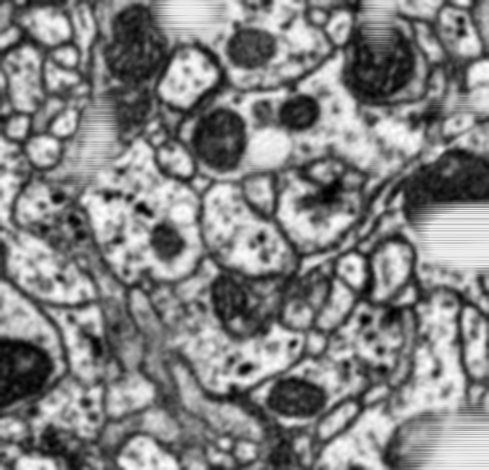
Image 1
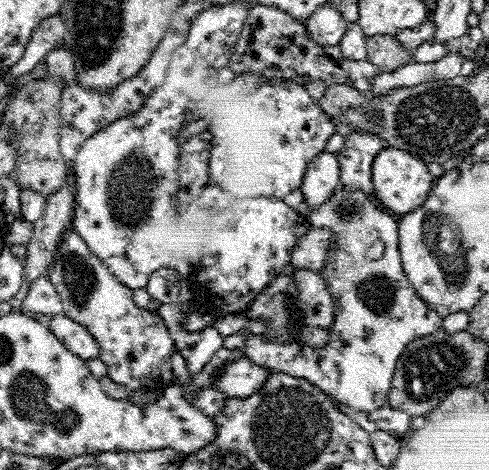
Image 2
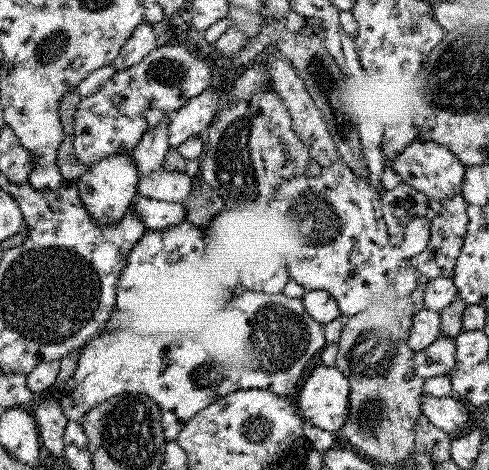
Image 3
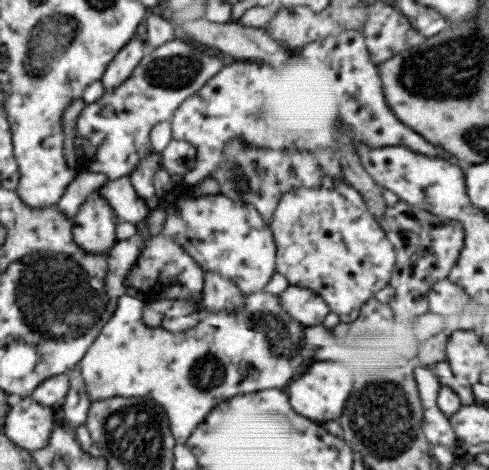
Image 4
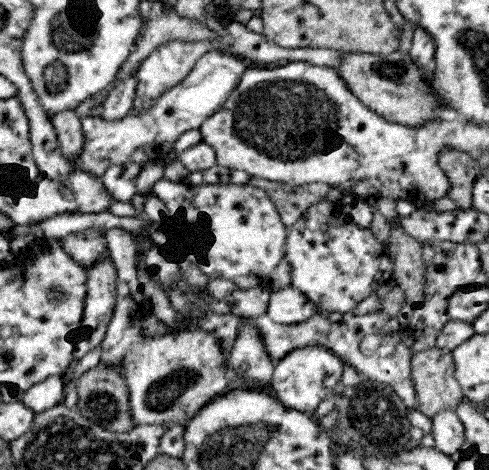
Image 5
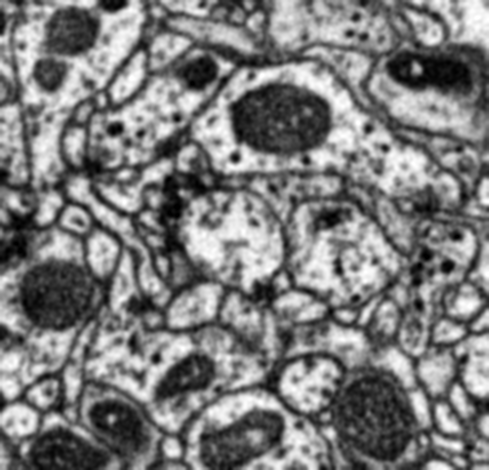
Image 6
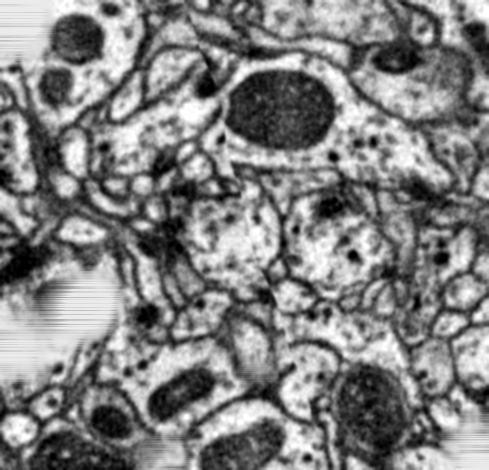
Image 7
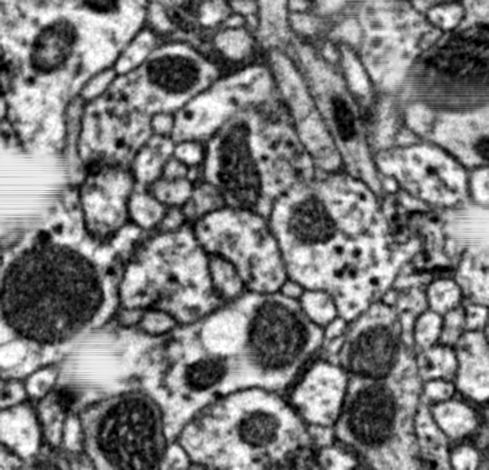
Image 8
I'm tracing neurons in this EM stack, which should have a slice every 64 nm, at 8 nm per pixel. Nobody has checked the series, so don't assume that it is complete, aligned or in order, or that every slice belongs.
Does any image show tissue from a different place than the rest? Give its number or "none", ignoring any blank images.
none

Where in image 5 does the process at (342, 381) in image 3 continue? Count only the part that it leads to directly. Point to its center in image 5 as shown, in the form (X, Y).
(302, 380)

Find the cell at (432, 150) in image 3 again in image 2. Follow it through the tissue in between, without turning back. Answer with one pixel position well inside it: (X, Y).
(127, 176)

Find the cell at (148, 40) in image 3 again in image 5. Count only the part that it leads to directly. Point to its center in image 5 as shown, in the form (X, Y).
(119, 102)

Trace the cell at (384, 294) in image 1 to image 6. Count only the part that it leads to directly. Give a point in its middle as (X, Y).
(103, 250)

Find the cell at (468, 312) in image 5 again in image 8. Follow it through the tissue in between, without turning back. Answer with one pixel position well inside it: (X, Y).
(443, 295)

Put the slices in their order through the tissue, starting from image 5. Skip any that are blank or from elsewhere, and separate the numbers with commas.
5, 7, 6, 2, 4, 1, 8, 3

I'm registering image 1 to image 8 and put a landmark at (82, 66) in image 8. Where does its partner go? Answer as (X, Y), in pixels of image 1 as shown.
(389, 419)

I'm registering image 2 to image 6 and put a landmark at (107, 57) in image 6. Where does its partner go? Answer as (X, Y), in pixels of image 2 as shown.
(57, 359)

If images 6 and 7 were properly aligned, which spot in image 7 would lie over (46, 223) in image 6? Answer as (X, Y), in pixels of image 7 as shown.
(49, 232)

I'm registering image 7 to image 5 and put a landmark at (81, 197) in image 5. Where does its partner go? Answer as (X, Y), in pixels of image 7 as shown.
(84, 206)

